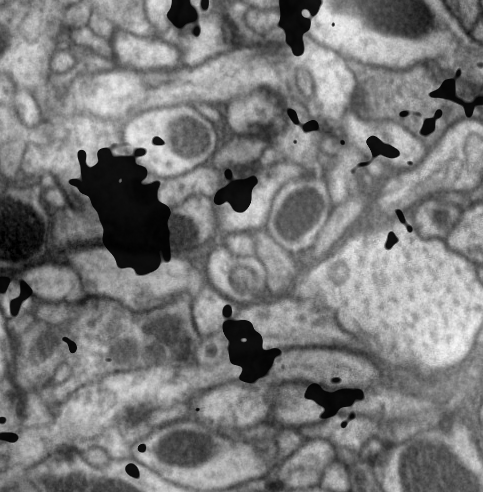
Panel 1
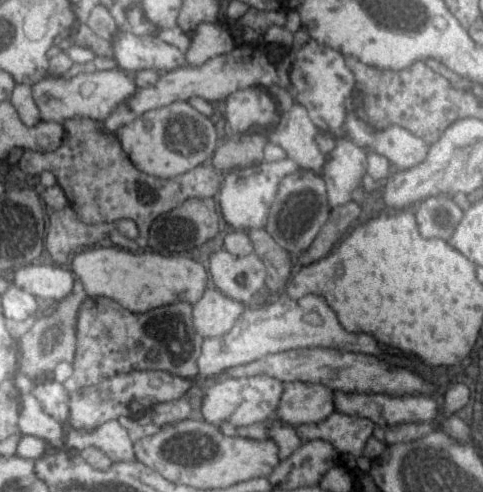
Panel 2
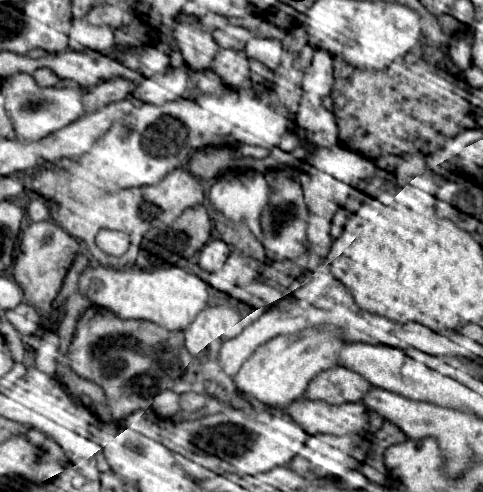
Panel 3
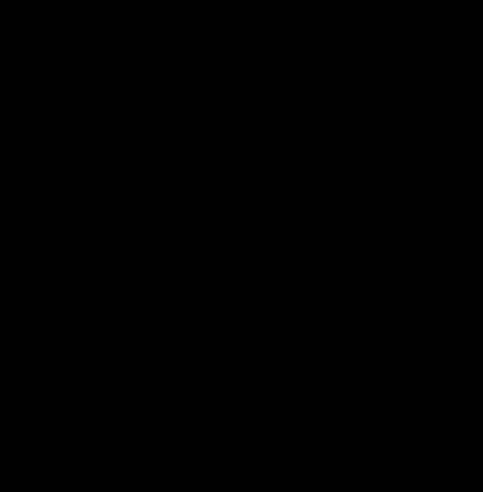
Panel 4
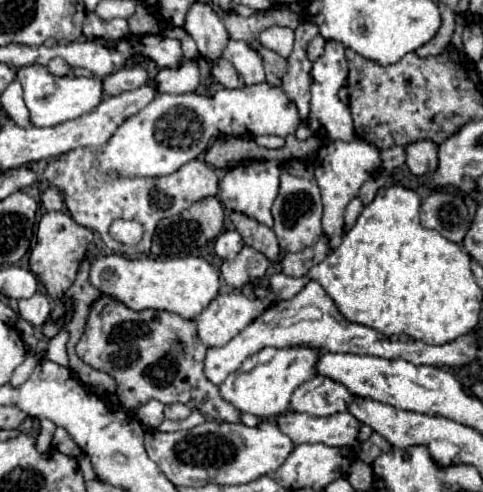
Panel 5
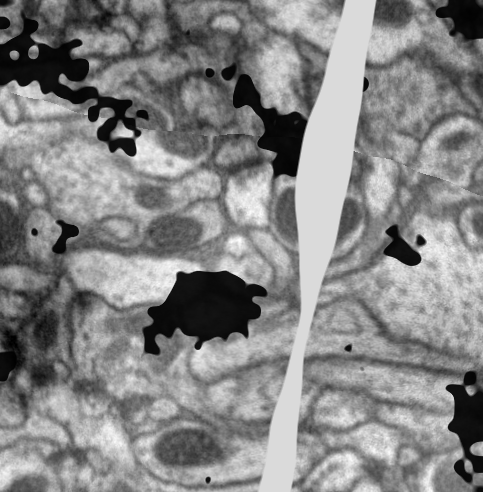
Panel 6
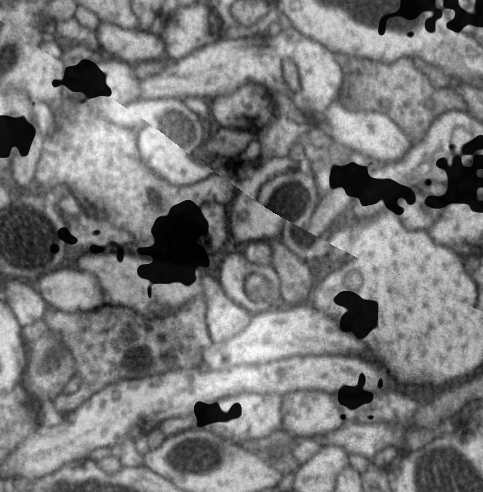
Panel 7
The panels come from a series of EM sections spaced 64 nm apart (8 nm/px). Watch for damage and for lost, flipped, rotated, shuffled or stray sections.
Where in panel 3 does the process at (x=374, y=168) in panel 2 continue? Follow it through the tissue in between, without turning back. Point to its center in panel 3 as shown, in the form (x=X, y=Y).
(x=387, y=163)

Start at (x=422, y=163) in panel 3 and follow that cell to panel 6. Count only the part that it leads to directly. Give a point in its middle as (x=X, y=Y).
(x=402, y=149)

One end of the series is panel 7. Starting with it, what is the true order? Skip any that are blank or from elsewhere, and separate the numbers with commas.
7, 1, 2, 6, 5, 3

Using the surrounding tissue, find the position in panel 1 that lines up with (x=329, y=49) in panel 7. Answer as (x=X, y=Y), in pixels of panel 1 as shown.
(x=343, y=57)

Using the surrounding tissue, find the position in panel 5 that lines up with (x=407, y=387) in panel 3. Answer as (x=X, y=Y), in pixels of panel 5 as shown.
(x=394, y=397)

